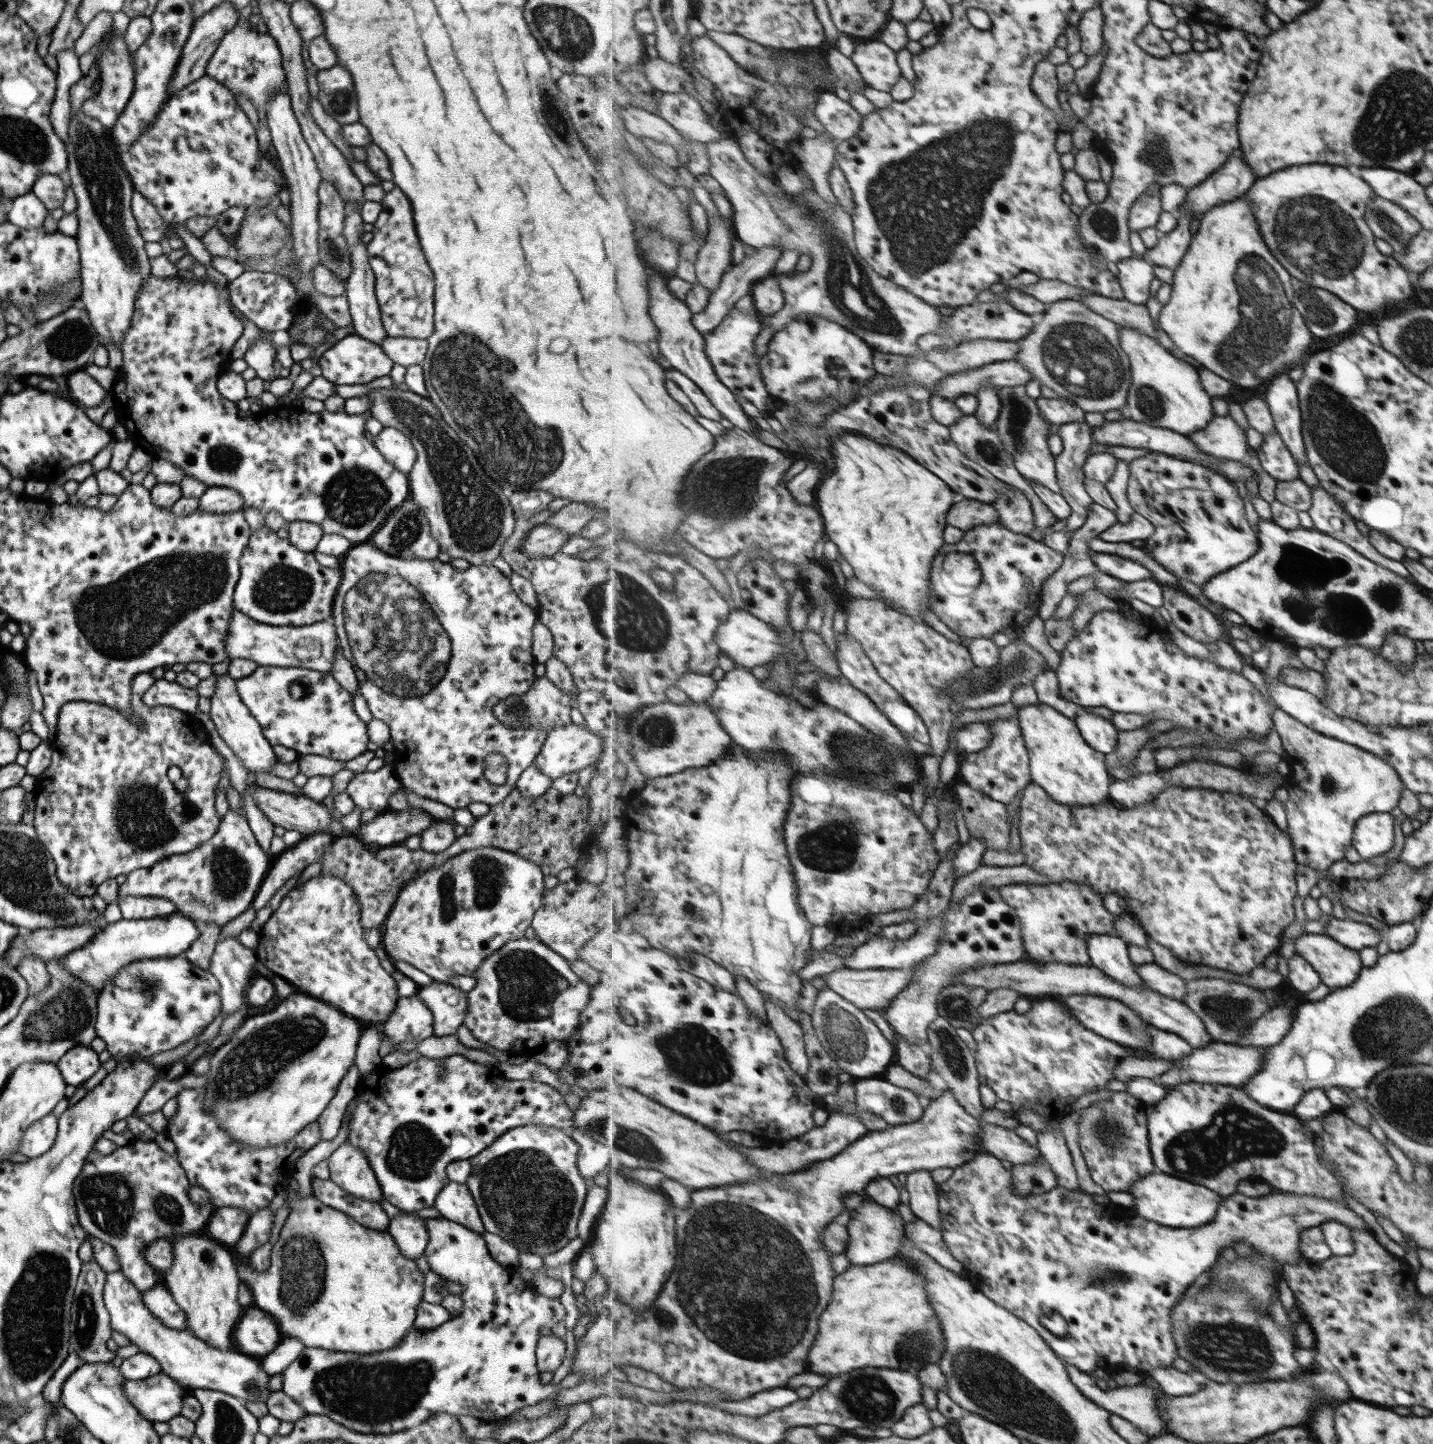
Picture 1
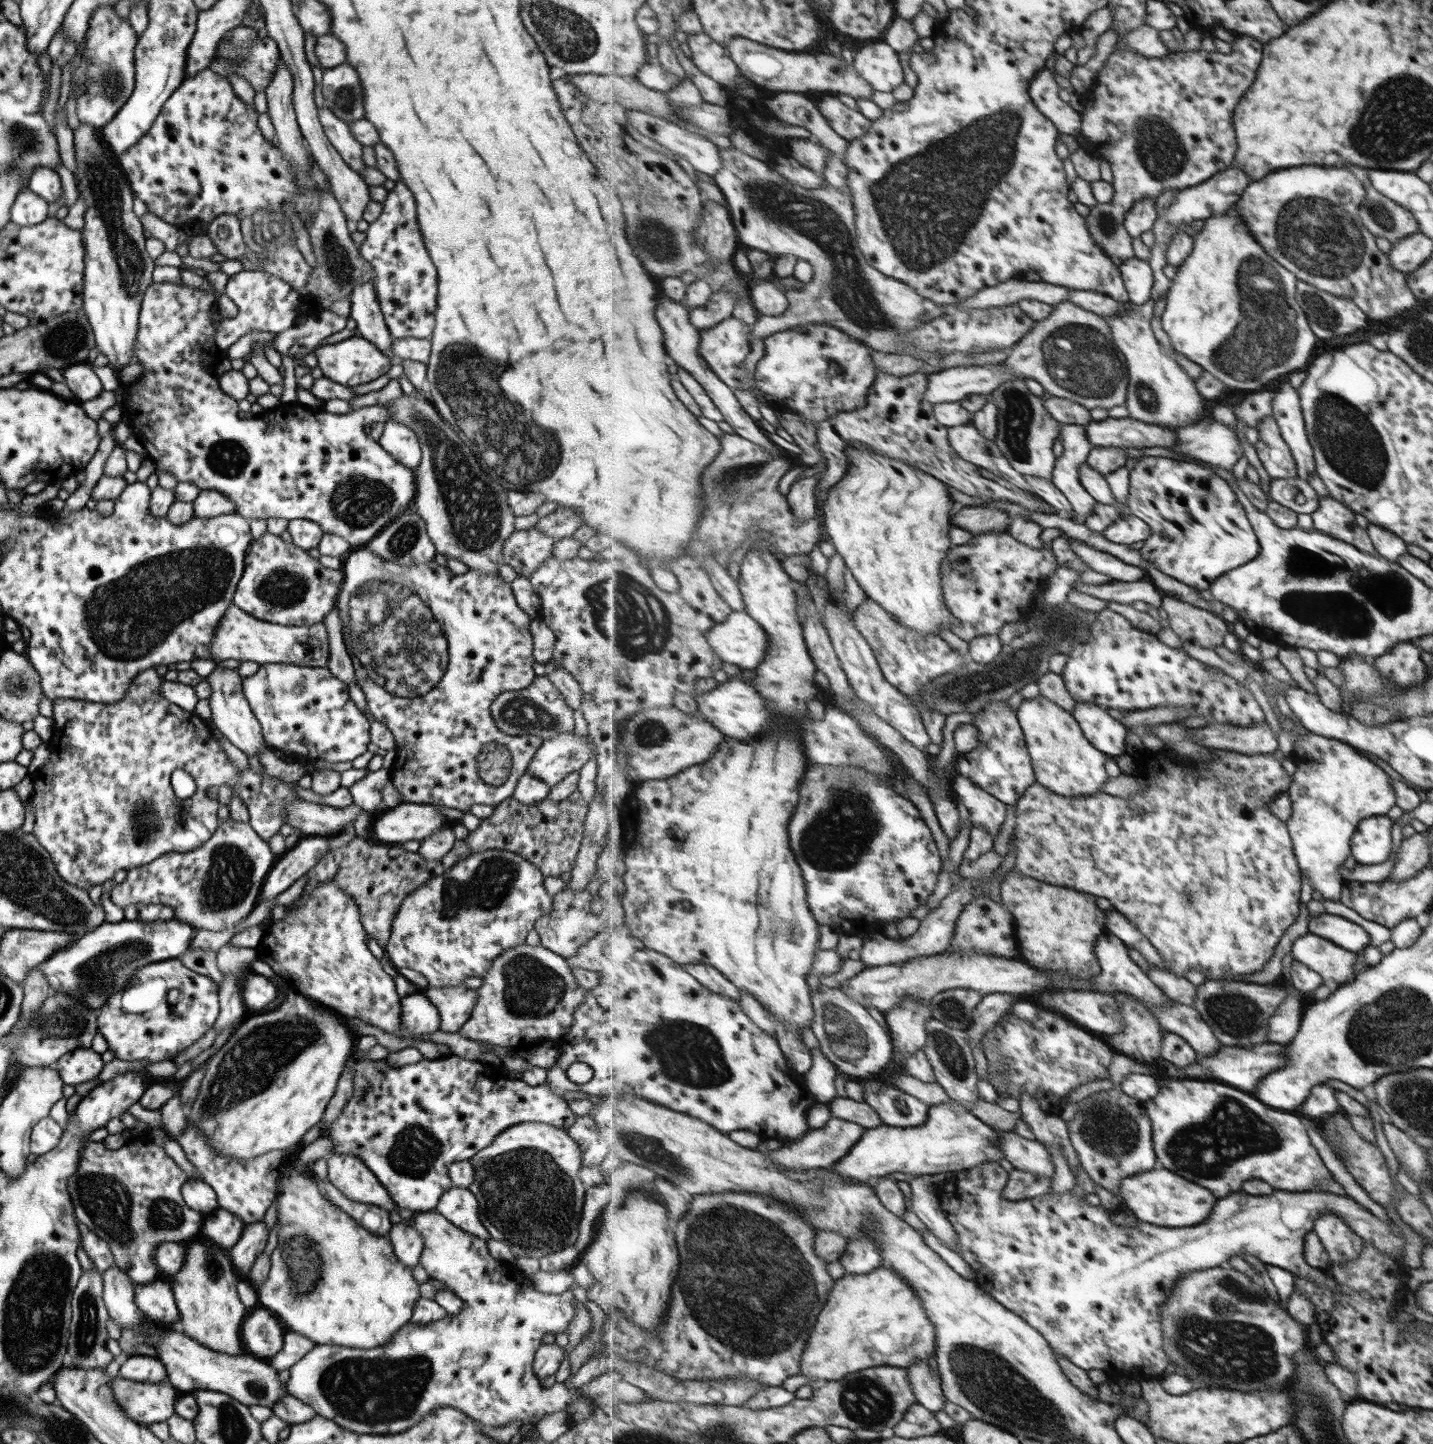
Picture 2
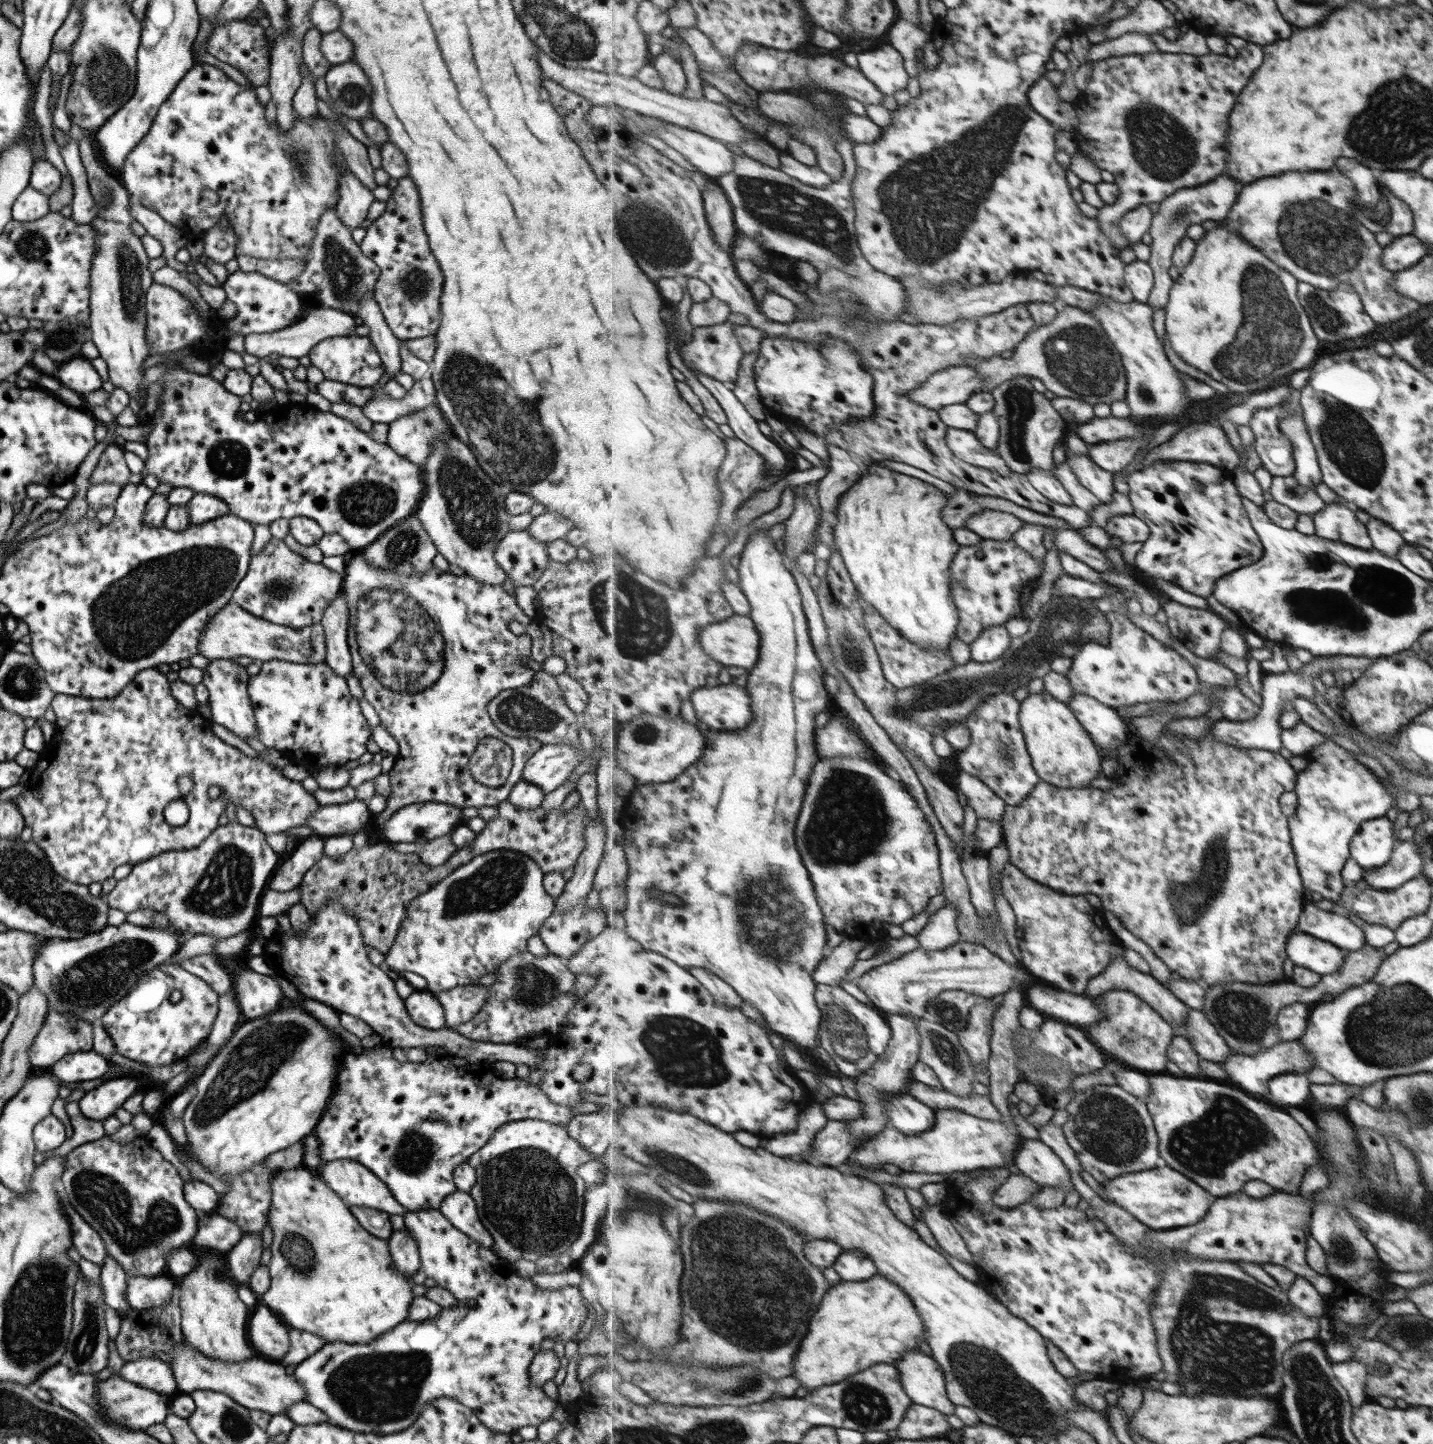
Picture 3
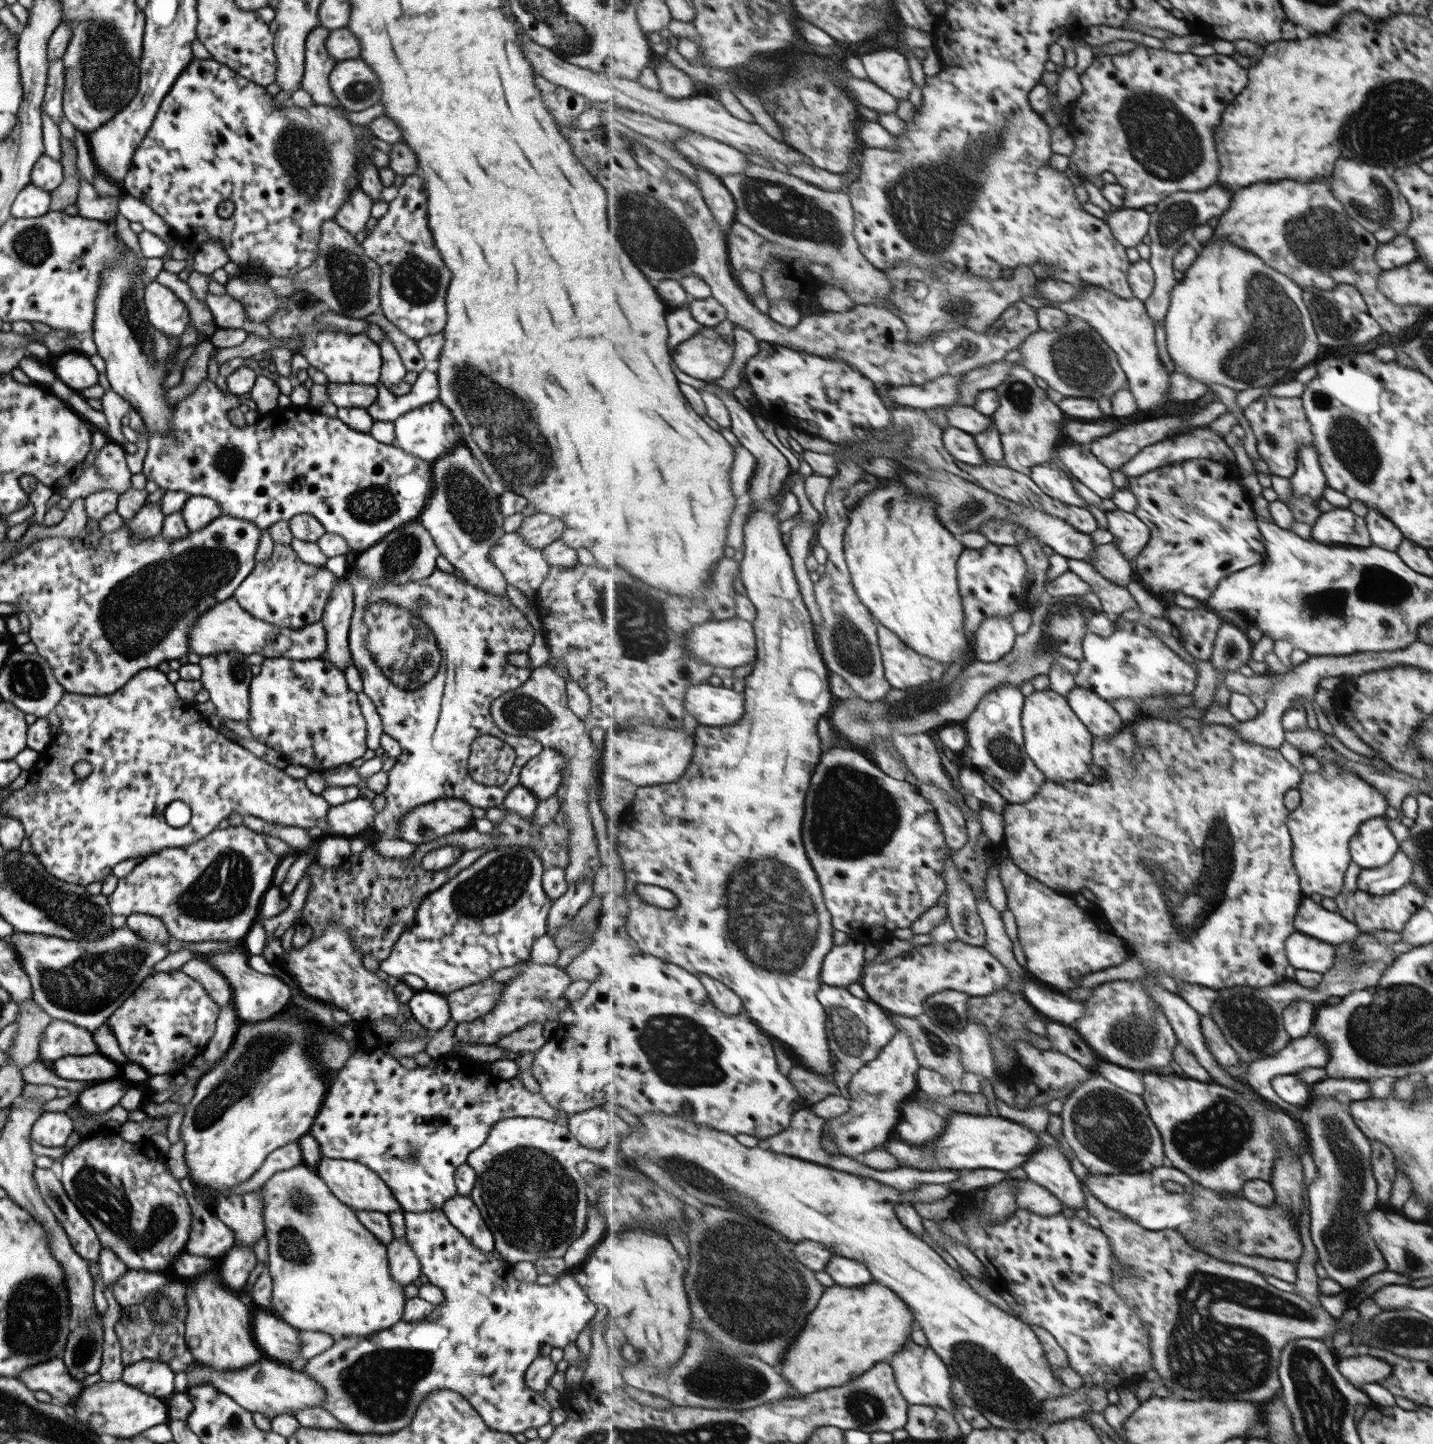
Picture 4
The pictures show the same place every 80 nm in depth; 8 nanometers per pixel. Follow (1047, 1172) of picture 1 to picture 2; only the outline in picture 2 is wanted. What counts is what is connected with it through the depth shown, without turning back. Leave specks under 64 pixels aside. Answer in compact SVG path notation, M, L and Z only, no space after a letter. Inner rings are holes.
M1014 1168L1010 1172L1010 1181L1007 1183L1006 1188L1003 1189L1002 1197L1005 1200L1019 1202L1020 1200L1048 1194L1051 1185L1051 1178Z

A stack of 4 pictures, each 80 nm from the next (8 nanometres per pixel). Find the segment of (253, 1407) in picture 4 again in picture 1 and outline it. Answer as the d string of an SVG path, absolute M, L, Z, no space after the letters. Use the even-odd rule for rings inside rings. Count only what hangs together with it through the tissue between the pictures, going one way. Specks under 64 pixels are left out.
M120 1270L106 1273L102 1301L110 1318L111 1330L123 1334L131 1344L138 1346L139 1352L155 1358L160 1372L167 1374L167 1377L182 1388L220 1391L241 1402L267 1401L270 1394L267 1381L270 1377L261 1372L258 1358L240 1354L235 1350L221 1351L209 1346L202 1339L195 1338L187 1330L167 1328L156 1316L148 1312L142 1303L141 1293Z

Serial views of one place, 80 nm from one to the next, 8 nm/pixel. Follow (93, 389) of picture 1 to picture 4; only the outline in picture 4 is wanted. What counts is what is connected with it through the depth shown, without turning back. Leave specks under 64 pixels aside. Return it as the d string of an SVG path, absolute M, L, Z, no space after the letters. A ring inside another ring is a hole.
M78 351L54 358L51 367L56 378L75 392L81 392L97 383L98 372L89 363L89 358Z

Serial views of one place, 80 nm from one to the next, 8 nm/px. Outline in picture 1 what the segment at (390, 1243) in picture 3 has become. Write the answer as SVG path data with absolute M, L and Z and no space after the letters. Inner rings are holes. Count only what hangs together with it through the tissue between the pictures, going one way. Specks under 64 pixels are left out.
M405 1211L389 1219L386 1231L395 1241L397 1248L405 1258L416 1260L426 1247L428 1238L425 1218L412 1217Z

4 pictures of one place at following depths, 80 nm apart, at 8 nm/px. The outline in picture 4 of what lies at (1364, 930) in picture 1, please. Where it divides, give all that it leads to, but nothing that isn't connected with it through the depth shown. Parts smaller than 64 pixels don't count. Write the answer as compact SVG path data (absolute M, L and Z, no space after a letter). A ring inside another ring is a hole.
M1309 897L1303 898L1303 906L1299 906L1295 914L1294 925L1297 933L1310 935L1333 946L1353 942L1362 933L1355 924L1339 914L1324 910Z

